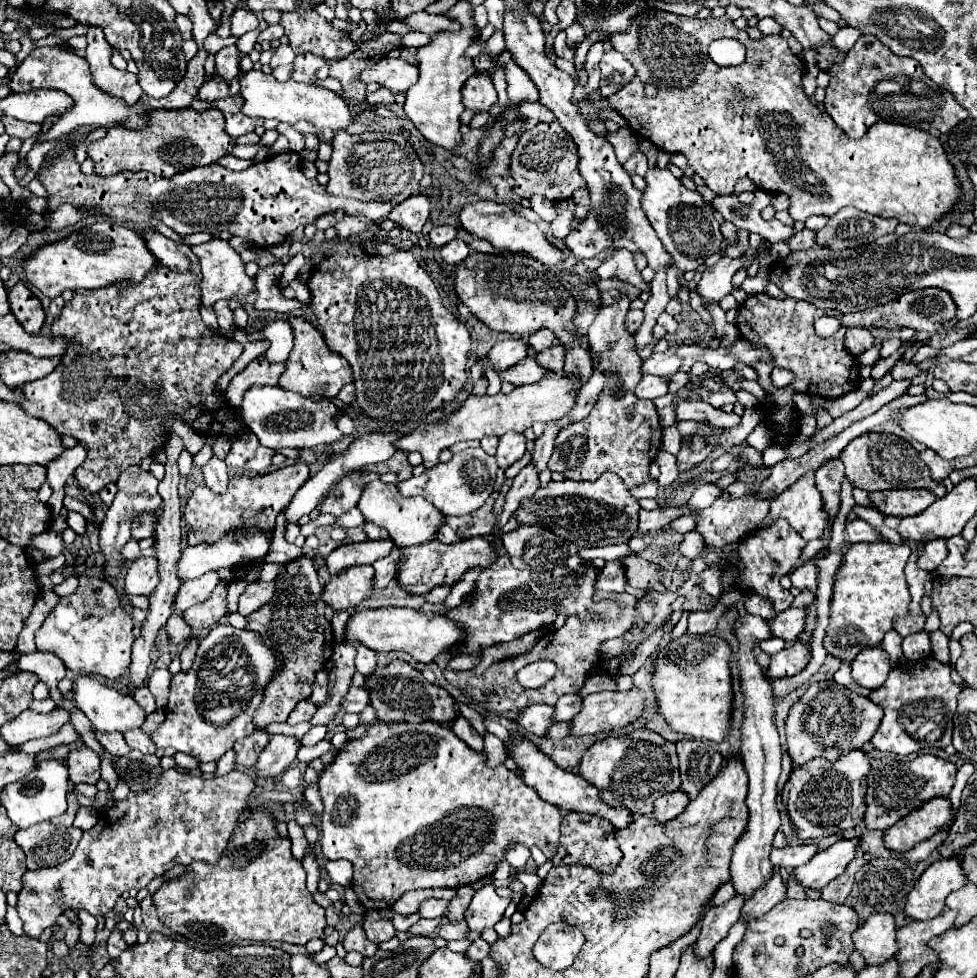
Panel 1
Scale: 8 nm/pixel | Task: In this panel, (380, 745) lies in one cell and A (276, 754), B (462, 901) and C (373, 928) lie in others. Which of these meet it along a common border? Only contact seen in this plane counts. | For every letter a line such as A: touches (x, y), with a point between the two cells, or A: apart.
A: apart
B: touches (464, 885)
C: touches (373, 909)

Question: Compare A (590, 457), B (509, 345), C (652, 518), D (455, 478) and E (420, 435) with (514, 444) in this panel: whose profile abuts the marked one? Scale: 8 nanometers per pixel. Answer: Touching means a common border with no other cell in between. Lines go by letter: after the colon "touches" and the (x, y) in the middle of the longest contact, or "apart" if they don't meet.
A: apart
B: apart
C: apart
D: touches (496, 461)
E: touches (510, 431)

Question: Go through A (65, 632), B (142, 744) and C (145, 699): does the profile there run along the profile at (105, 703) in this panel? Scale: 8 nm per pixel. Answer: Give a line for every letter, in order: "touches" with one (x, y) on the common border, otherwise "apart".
A: touches (94, 676)
B: touches (131, 729)
C: touches (139, 704)

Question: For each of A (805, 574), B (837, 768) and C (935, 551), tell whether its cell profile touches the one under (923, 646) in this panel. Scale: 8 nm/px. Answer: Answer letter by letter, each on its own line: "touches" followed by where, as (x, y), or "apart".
A: apart
B: apart
C: apart

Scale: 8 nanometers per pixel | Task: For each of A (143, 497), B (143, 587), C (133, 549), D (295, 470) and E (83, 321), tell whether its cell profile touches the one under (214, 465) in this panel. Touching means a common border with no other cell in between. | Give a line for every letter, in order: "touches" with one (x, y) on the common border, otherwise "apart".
A: apart
B: apart
C: apart
D: touches (218, 493)
E: touches (227, 467)

